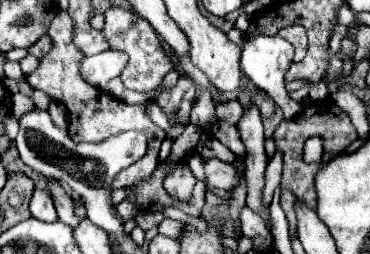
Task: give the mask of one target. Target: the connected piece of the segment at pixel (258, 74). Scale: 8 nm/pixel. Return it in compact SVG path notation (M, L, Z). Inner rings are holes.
M257 36L257 38L247 38L243 42L243 52L241 52L241 70L253 80L255 86L259 86L261 90L265 90L273 100L275 104L283 110L283 116L285 118L293 118L301 112L301 104L295 102L289 92L285 90L285 82L283 82L283 76L285 72L289 70L293 62L293 46L281 38L281 36Z

